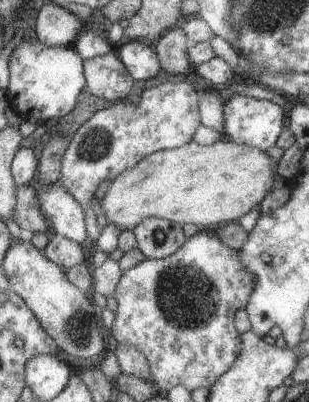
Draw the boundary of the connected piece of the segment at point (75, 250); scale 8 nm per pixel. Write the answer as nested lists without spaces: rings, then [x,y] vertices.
[[[55,235],[43,249],[43,253],[65,271],[87,262],[83,244],[61,235]]]

